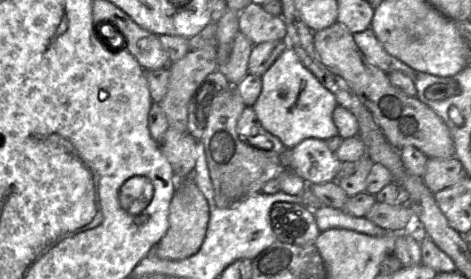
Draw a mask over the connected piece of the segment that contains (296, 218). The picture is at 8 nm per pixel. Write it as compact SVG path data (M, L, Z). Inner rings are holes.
M276 202L270 210L271 227L277 239L299 246L315 244L320 231L311 209L304 204Z

